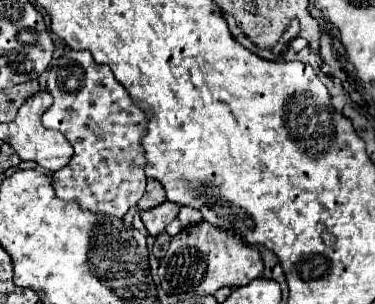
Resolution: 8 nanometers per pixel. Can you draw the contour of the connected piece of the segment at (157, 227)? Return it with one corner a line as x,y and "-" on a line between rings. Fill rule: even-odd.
166,200
166,202
162,202
160,206
156,206
156,208
152,208
152,210
140,212
140,216
142,216
142,222
144,222
146,230
148,230
152,236
158,236
158,234
164,232
164,228
178,216
178,212
180,212
180,206

